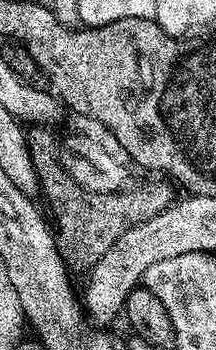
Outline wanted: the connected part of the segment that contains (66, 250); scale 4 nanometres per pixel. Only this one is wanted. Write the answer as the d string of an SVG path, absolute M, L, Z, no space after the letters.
M33 125L27 131L28 151L36 169L38 190L41 195L44 193L44 198L48 201L47 213L54 227L56 248L64 265L72 272L88 272L92 266L98 264L98 260L102 260L102 256L106 256L106 252L113 246L114 240L122 236L122 232L167 210L174 201L173 187L164 181L165 183L148 182L137 190L125 188L119 194L90 192L74 184L66 168L62 168L58 157L58 138L55 138L52 132L49 127L38 125Z

